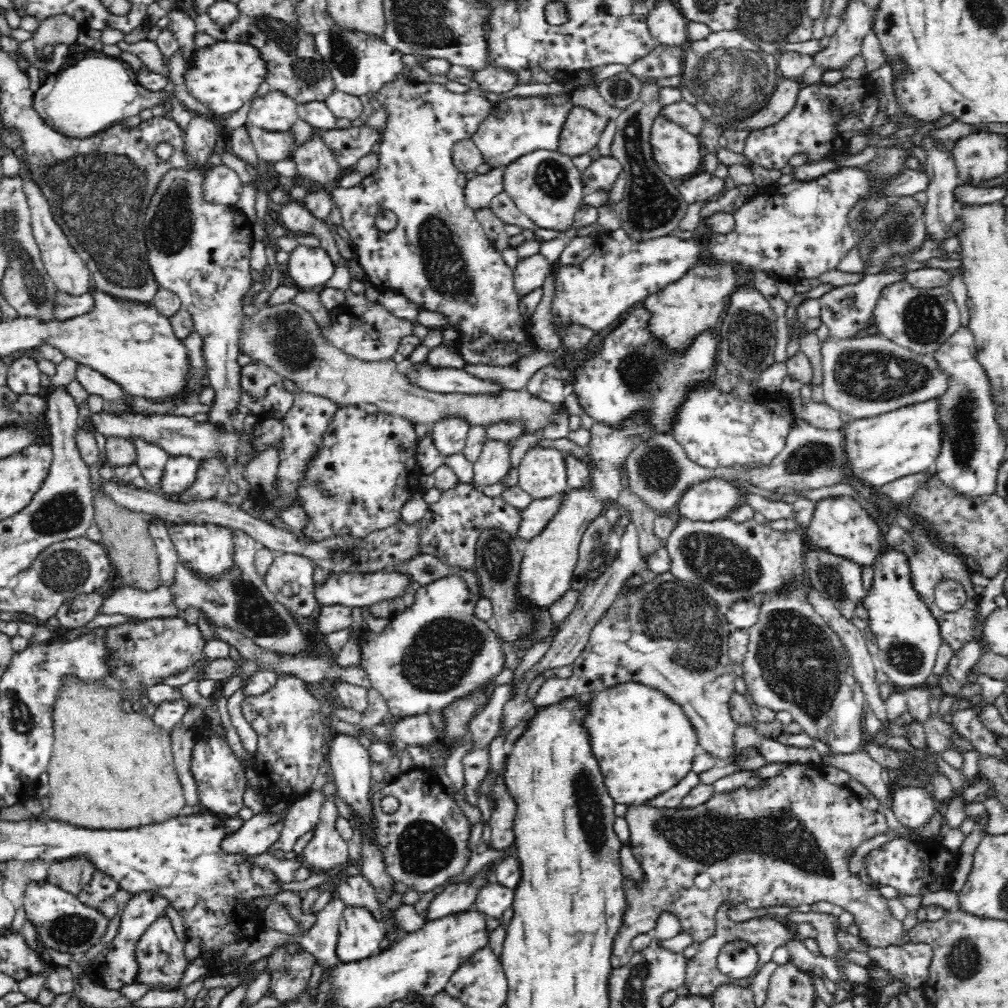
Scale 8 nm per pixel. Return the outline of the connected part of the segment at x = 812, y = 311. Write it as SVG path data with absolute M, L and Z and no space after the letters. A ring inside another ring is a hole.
M825 294L819 298L805 298L796 306L796 320L787 327L790 330L789 338L799 342L799 346L804 335L815 333L822 326L821 298L824 296Z

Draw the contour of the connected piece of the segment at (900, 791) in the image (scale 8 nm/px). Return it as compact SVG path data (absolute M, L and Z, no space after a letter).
M912 784L900 785L892 794L895 815L904 826L916 830L926 826L938 810L930 789Z

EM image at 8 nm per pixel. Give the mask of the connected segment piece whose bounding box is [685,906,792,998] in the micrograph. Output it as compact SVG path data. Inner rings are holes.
M726 906L720 908L720 912L716 914L714 932L704 942L699 943L698 954L686 962L685 983L690 987L690 995L706 995L710 998L720 987L730 984L752 990L754 976L766 962L772 960L775 948L784 945L792 937L792 932L775 919L755 917L744 922L734 922L727 916L727 911Z

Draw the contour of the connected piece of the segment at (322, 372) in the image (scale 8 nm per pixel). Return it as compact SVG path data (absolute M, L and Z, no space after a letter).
M296 296L288 302L276 305L267 301L259 306L252 316L242 314L238 324L238 344L243 352L243 359L266 365L282 378L292 380L296 384L296 388L330 399L339 404L340 407L376 404L379 410L384 410L390 414L405 415L414 423L426 422L429 424L440 420L444 414L454 414L454 412L463 414L471 425L480 423L491 425L500 422L500 420L508 420L508 418L523 418L527 422L529 432L538 430L540 426L546 424L546 418L548 418L550 410L559 409L560 405L544 403L526 389L504 391L501 397L484 397L460 394L445 395L427 391L418 385L412 385L403 374L398 372L397 363L392 358L383 359L382 361L358 359L354 355L350 355L349 352L342 350L341 347L336 346L332 338L329 338L323 328L318 325L314 315L304 306L298 306L295 298Z

